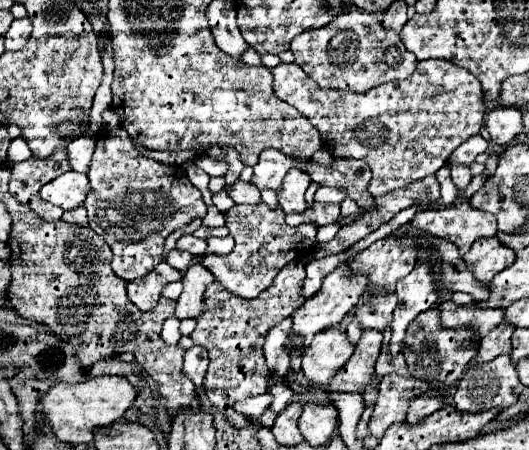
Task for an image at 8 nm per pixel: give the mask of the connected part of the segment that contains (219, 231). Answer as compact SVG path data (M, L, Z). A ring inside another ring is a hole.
M200 226L196 232L194 232L198 238L210 238L210 236L228 236L228 228L208 228L208 226Z

